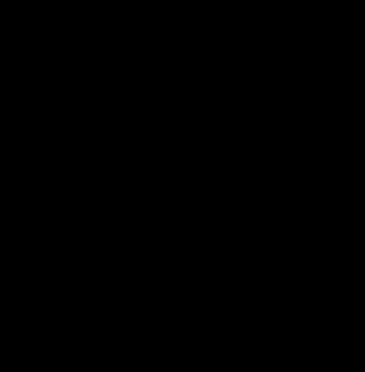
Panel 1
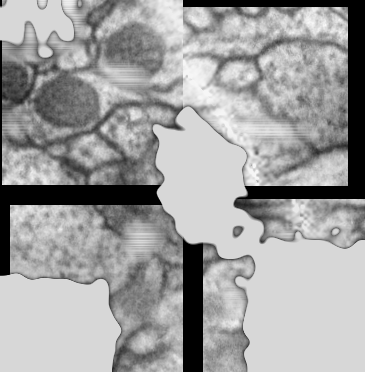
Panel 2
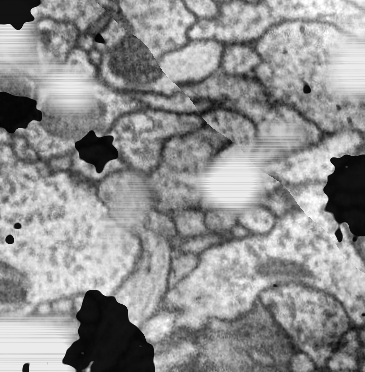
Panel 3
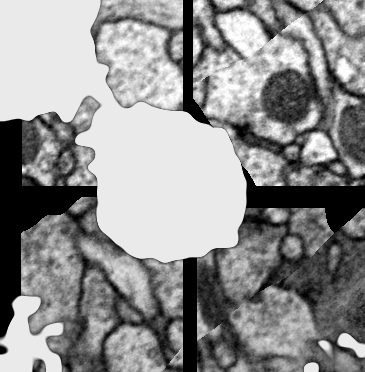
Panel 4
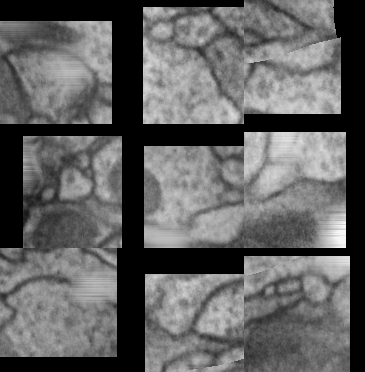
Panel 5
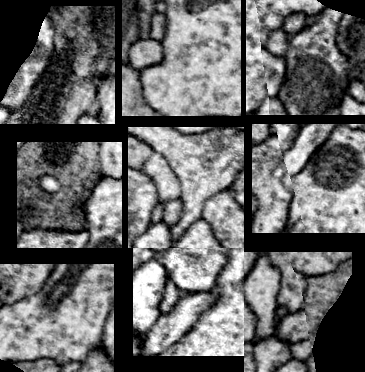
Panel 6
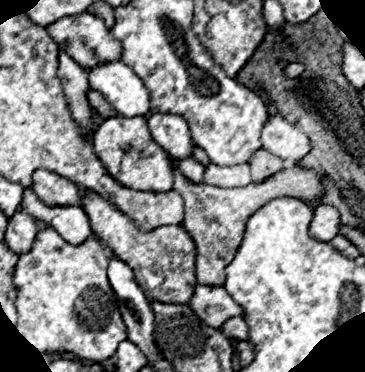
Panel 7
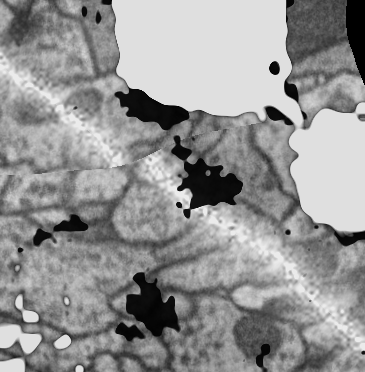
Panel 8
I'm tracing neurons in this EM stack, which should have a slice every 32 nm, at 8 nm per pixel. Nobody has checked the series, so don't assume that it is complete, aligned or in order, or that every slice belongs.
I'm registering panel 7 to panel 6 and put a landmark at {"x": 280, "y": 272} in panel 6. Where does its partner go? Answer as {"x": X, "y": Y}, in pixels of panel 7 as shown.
{"x": 76, "y": 247}

